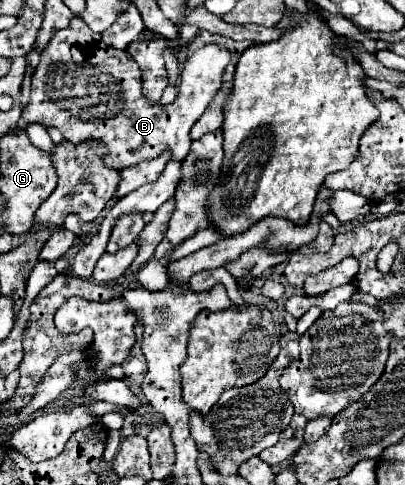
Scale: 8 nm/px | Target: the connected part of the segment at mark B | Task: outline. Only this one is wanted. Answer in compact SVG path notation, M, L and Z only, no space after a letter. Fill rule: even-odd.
M73 17L69 27L57 31L51 43L47 43L47 47L41 51L41 61L33 71L31 101L25 113L21 115L21 119L17 121L17 127L27 127L29 123L41 123L45 127L57 127L63 133L63 137L71 143L81 143L87 139L103 141L109 149L105 165L115 169L125 169L145 159L155 159L165 151L169 151L173 159L183 161L191 147L189 131L193 123L201 117L201 113L207 109L213 95L221 89L223 85L221 73L227 65L229 65L229 51L225 47L205 45L187 59L187 67L183 67L181 71L181 83L175 101L171 105L149 103L149 99L145 99L141 89L141 69L137 67L135 59L127 51L117 51L105 45L103 37L91 31L81 17Z

